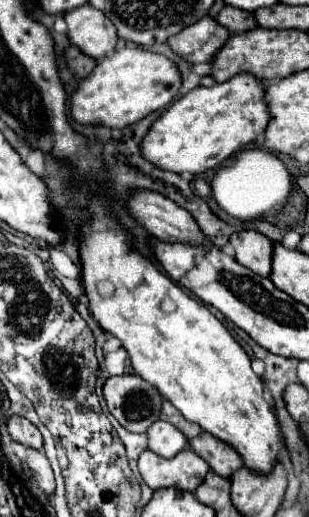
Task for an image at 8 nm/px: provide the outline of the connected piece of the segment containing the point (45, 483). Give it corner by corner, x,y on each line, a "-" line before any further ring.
28,449
26,465
28,465
32,477
36,479
36,483
38,483
46,493
54,491
54,487
56,487
56,483
54,483
54,473
52,473
50,463
48,463
48,459
46,459
44,453
40,453
40,451
36,451
36,449

